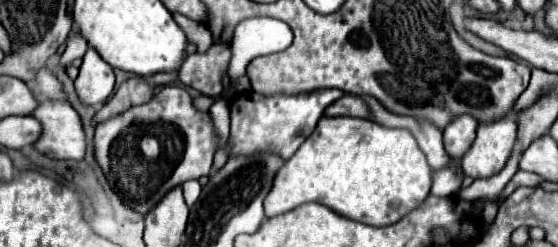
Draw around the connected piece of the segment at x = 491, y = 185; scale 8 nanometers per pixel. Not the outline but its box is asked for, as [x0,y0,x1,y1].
[459,152,521,204]

